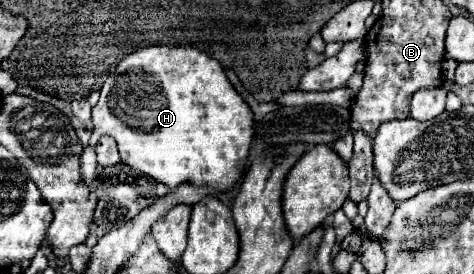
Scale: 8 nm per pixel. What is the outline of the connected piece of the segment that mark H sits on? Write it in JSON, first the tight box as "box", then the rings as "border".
{"box":[92,46,254,194],"border":[[[152,46],[126,56],[120,68],[104,82],[100,100],[92,108],[92,120],[98,136],[112,136],[118,142],[124,164],[172,190],[188,182],[224,194],[234,192],[244,176],[254,138],[254,112],[228,82],[222,66],[194,48]]]}

